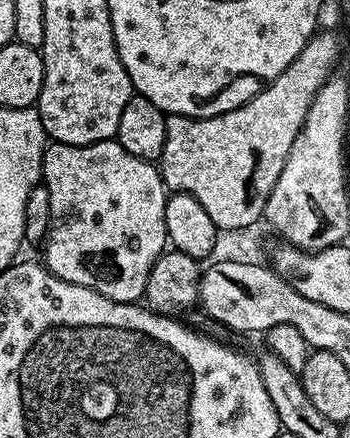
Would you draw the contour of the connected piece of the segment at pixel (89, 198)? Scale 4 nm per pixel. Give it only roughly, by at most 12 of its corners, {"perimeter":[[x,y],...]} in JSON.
{"perimeter":[[50,144],[45,268],[140,302],[167,249],[160,168]]}

